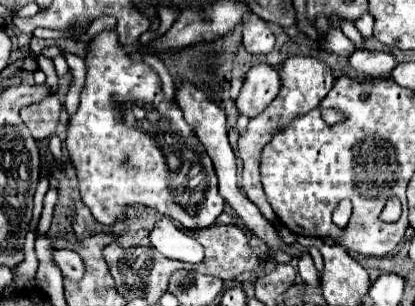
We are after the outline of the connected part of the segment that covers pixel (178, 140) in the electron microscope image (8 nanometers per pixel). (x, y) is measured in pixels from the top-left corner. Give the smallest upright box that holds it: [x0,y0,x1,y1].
[66,31,226,229]

